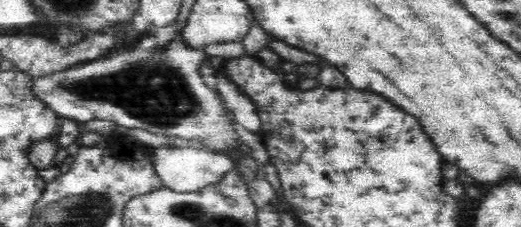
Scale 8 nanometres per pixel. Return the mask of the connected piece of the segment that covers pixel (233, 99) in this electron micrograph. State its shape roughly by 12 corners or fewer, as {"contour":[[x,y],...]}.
{"contour":[[221,69],[216,89],[246,129],[262,127],[256,102]]}

